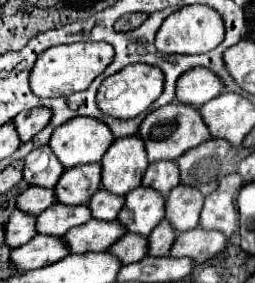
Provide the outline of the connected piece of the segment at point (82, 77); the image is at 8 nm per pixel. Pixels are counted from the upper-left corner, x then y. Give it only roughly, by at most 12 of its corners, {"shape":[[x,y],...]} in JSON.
{"shape":[[104,41],[56,45],[38,55],[38,97],[84,91],[114,59]]}

